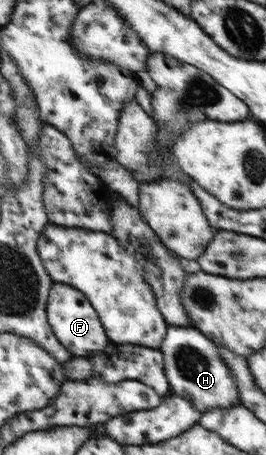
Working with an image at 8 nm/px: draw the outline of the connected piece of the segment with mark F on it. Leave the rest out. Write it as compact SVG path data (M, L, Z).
M55 283L51 290L48 314L61 343L66 345L75 356L89 358L91 354L98 351L114 349L113 341L107 333L98 308L91 303L90 296L78 288L72 287L70 284Z

